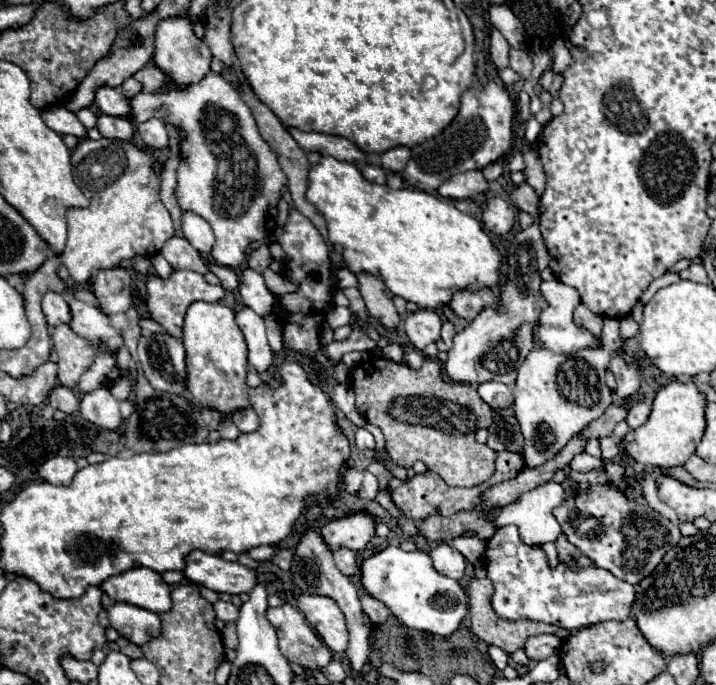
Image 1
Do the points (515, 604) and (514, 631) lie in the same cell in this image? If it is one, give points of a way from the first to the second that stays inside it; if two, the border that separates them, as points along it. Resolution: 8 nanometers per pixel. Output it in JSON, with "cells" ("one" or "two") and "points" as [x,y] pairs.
{"cells":"two","points":[[487,579],[492,581],[494,589],[491,599],[492,608],[500,618],[509,621],[531,620],[544,624],[553,624],[572,632]]}

